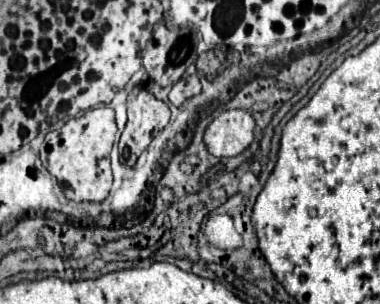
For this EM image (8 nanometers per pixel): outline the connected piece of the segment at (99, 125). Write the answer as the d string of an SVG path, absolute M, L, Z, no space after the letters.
M94 108L78 118L68 120L62 128L50 132L44 140L44 166L58 180L64 196L74 202L104 202L112 186L110 150L116 136L114 112Z

